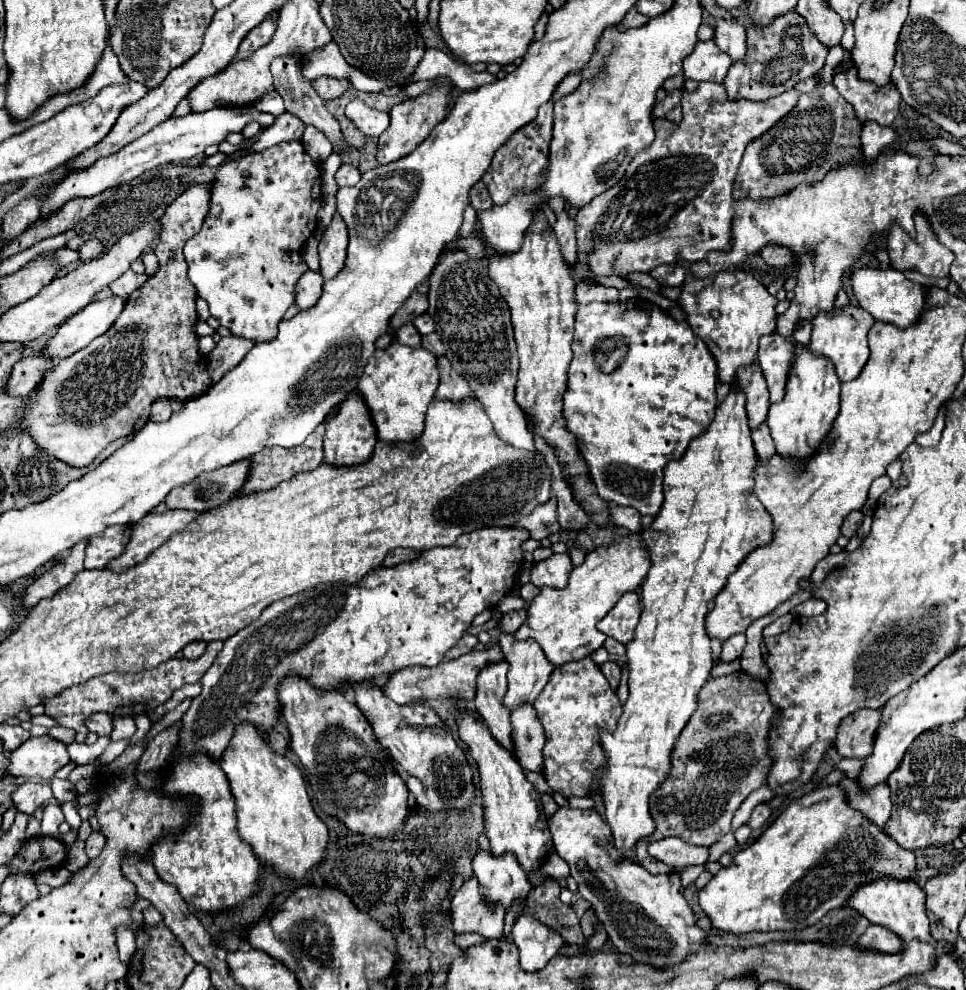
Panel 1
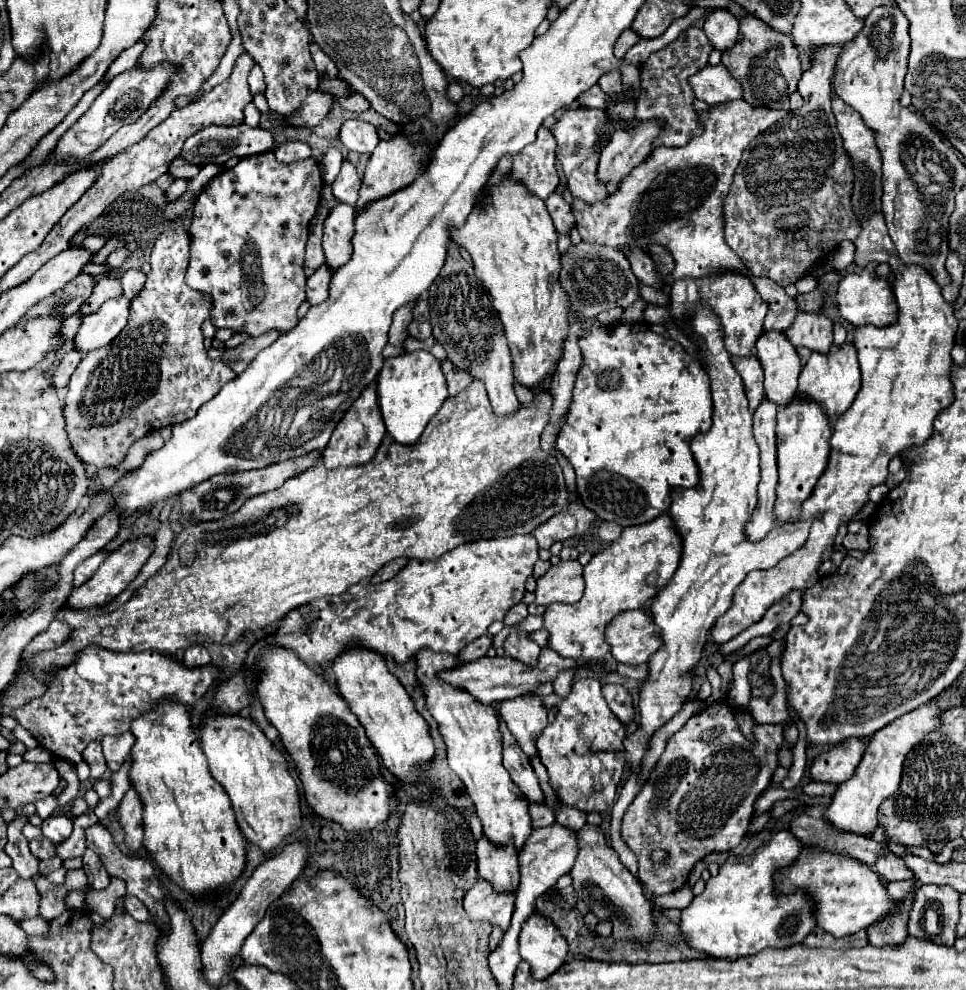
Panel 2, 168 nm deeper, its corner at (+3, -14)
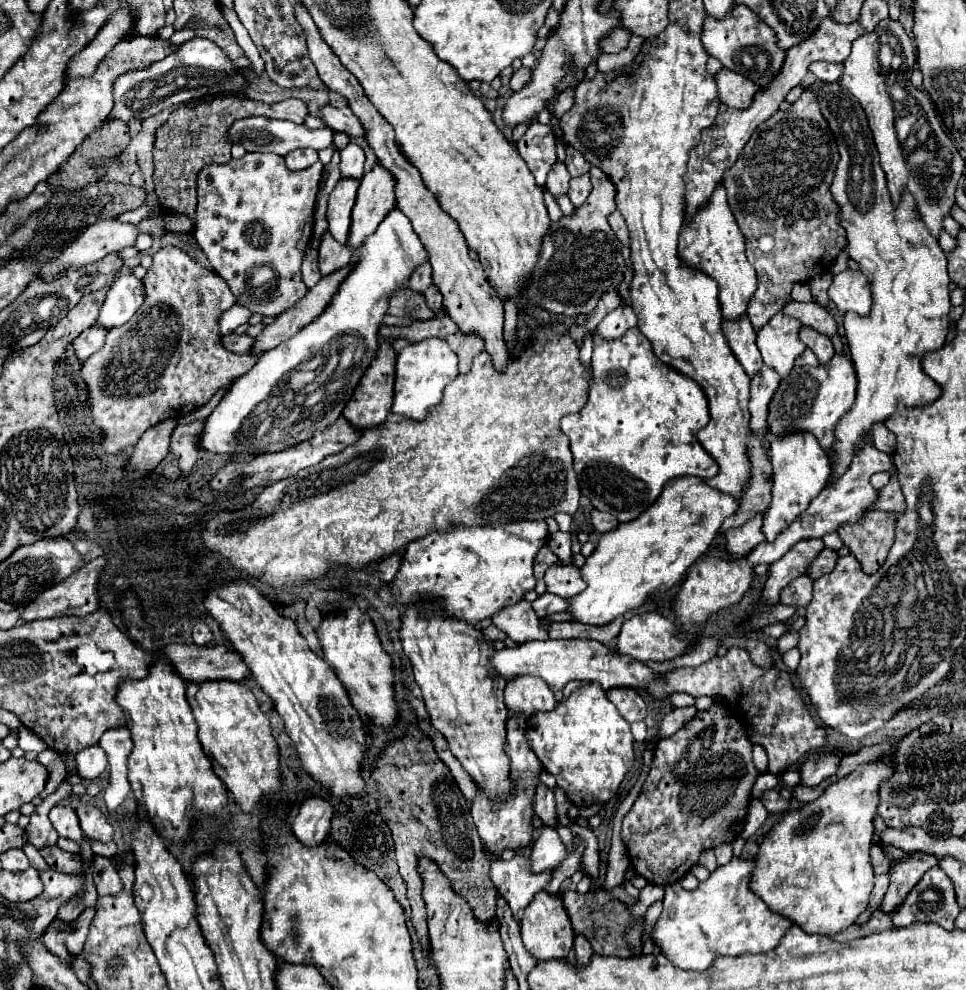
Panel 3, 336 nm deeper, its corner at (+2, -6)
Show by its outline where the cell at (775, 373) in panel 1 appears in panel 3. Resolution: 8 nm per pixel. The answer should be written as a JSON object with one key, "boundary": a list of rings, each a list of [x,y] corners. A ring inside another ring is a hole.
{"boundary":[[[778,313],[758,331],[756,343],[762,359],[782,379],[784,375],[788,375],[788,371],[792,371],[796,357],[802,355],[802,351],[806,349],[806,345],[798,339],[800,327],[802,323],[798,319]]]}

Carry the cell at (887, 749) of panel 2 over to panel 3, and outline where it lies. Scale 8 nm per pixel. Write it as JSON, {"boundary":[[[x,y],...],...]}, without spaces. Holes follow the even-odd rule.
{"boundary":[[[884,755],[876,763],[860,765],[856,771],[826,787],[826,791],[812,803],[806,803],[800,811],[786,815],[774,829],[768,831],[758,851],[756,871],[752,873],[752,891],[764,899],[764,903],[792,919],[808,933],[834,935],[856,923],[858,915],[868,907],[874,887],[874,871],[870,859],[874,815],[878,809],[878,787],[884,779],[892,777],[892,755]]]}

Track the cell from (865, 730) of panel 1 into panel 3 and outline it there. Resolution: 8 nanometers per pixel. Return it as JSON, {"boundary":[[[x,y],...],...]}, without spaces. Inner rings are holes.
{"boundary":[[[820,753],[820,755],[810,755],[804,765],[802,765],[802,785],[816,787],[830,775],[834,775],[840,767],[840,753]]]}

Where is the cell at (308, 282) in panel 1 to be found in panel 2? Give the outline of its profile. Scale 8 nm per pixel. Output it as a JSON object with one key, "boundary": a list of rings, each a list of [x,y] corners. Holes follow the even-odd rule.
{"boundary":[[[321,265],[309,279],[307,279],[307,299],[311,305],[319,305],[329,295],[329,281],[333,277],[333,271],[329,265]]]}

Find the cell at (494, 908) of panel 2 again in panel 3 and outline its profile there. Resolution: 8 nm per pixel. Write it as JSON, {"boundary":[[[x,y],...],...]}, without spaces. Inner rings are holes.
{"boundary":[[[524,855],[494,859],[490,865],[490,881],[514,913],[524,909],[532,897],[546,887],[550,875],[550,871],[544,875],[534,875],[528,867],[528,857]]]}

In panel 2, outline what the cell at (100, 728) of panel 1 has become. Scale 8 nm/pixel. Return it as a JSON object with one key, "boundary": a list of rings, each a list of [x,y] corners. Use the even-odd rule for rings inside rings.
{"boundary":[[[99,741],[87,745],[87,751],[83,751],[83,761],[85,761],[85,763],[89,765],[89,769],[91,769],[91,779],[101,779],[103,773],[107,771],[105,757],[103,757],[101,743],[99,743]]]}

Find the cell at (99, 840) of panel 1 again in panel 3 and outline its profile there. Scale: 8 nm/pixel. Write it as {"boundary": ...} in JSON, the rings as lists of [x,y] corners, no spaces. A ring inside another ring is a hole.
{"boundary":[[[94,855],[94,873],[92,873],[92,879],[94,879],[94,885],[98,889],[98,897],[116,895],[116,893],[122,891],[120,875],[116,873],[116,869],[112,867],[108,857]]]}

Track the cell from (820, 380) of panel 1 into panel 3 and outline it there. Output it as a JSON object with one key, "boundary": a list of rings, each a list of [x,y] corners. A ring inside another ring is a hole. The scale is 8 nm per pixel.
{"boundary":[[[802,431],[800,435],[784,435],[784,439],[772,439],[770,443],[770,463],[772,463],[772,503],[764,513],[764,535],[772,541],[780,531],[784,531],[796,515],[808,509],[810,501],[828,485],[830,477],[830,457],[816,443],[814,435]]]}

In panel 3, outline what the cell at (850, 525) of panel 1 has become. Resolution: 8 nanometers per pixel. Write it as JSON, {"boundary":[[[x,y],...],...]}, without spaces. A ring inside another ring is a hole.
{"boundary":[[[868,511],[860,521],[840,525],[838,535],[870,575],[876,573],[888,557],[888,549],[894,543],[894,525],[896,519],[892,513]]]}

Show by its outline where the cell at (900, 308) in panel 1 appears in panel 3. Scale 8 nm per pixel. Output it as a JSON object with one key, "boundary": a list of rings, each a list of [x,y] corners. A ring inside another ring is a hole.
{"boundary":[[[846,269],[838,275],[834,275],[828,295],[836,303],[838,311],[842,311],[842,313],[854,311],[864,317],[872,311],[870,281],[860,271]]]}

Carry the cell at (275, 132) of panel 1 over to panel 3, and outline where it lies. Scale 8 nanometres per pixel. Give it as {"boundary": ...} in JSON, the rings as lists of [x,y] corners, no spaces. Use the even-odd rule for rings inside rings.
{"boundary":[[[300,149],[300,151],[290,151],[286,157],[286,167],[292,171],[300,171],[310,167],[312,163],[318,161],[318,153],[312,149]]]}

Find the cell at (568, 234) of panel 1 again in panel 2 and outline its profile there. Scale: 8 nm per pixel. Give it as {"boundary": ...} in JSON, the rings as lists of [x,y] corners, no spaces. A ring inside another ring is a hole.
{"boundary":[[[551,193],[549,199],[545,201],[547,203],[547,209],[549,209],[549,215],[557,227],[557,233],[569,233],[571,227],[575,225],[575,217],[571,213],[571,205],[563,199],[563,195],[559,193]]]}

